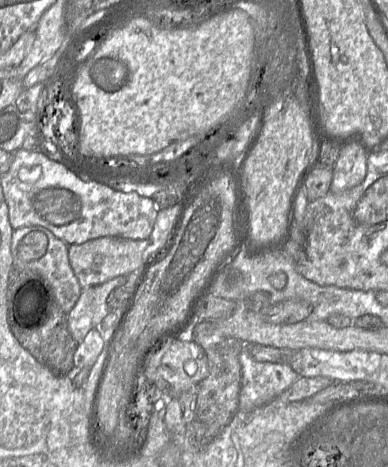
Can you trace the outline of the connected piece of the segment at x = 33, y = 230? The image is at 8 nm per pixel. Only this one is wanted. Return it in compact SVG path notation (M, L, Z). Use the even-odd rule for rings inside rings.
M42 226L21 227L12 233L11 253L15 271L31 271L41 276L50 286L57 304L65 314L72 310L82 292L69 262L68 246Z

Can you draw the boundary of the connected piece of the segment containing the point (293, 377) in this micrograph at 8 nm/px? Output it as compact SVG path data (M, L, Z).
M244 346L240 353L239 412L250 412L283 394L299 378L289 364L256 361Z

